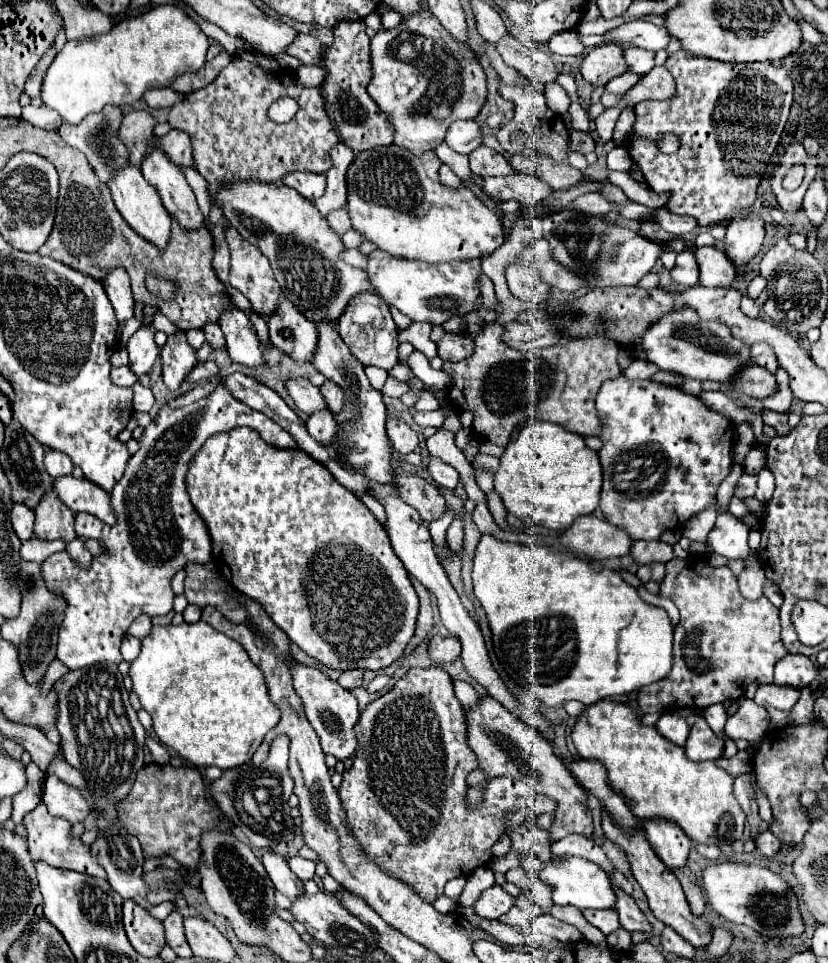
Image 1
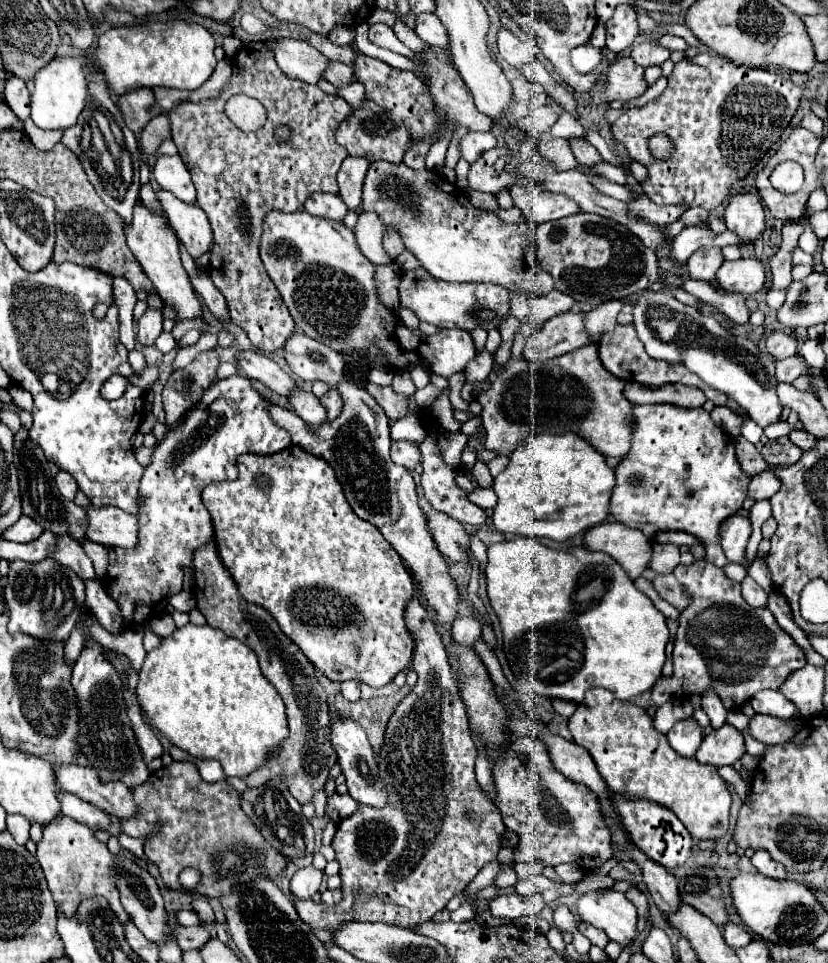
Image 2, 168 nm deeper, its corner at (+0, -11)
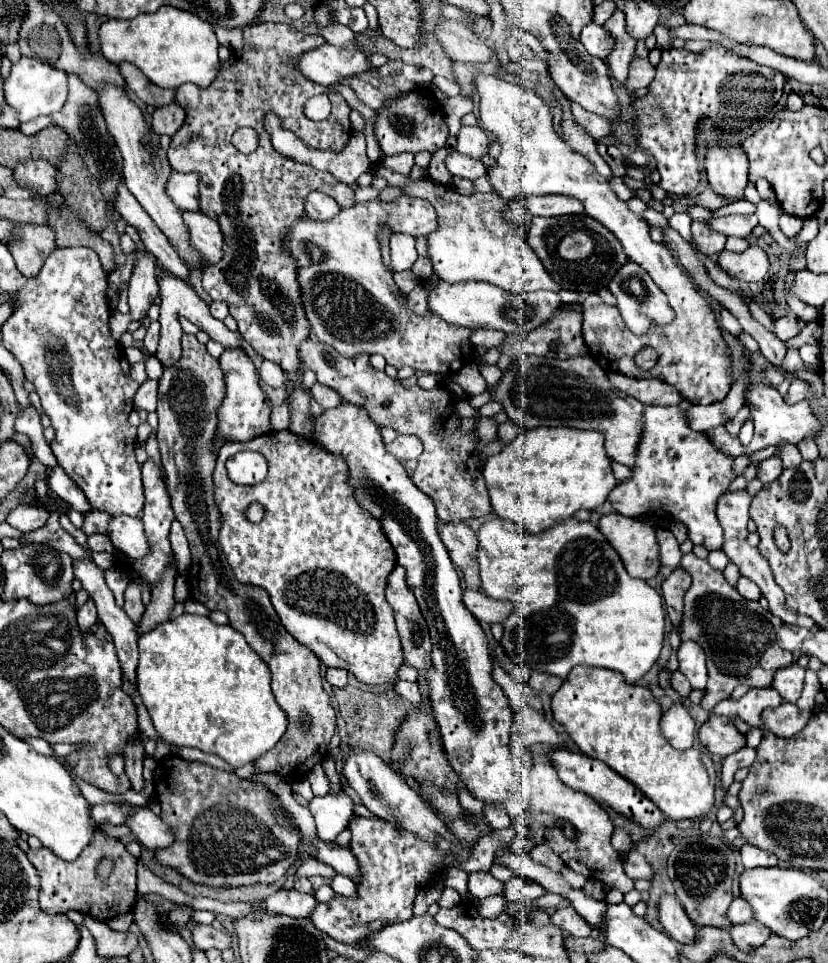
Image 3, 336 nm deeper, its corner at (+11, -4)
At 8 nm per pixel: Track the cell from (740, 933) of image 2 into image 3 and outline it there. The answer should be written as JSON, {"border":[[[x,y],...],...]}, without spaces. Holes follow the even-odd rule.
{"border":[[[737,896],[737,898],[731,902],[731,906],[729,906],[729,918],[731,918],[733,924],[741,924],[741,922],[753,918],[753,910],[751,910],[751,906],[747,904],[747,900],[743,900],[741,896]]]}

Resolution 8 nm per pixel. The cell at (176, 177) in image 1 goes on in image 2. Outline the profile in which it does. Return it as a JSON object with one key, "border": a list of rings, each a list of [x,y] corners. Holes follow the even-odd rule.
{"border":[[[158,189],[156,199],[160,201],[168,223],[176,231],[180,243],[188,249],[192,257],[200,257],[212,247],[212,229],[204,211],[194,203],[184,203],[172,193]]]}

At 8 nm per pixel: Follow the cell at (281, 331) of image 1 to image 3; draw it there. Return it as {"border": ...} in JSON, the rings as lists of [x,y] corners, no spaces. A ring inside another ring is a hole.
{"border":[[[309,338],[305,344],[301,344],[301,360],[305,368],[311,368],[317,374],[321,384],[333,388],[345,402],[365,408],[369,418],[379,428],[389,426],[399,434],[413,434],[423,442],[425,450],[419,456],[413,484],[435,502],[441,522],[461,522],[467,518],[489,516],[493,512],[481,468],[485,460],[493,454],[499,454],[507,442],[495,438],[491,444],[485,444],[477,438],[475,430],[463,432],[461,418],[455,408],[457,404],[445,386],[423,390],[415,384],[407,388],[401,384],[401,380],[389,378],[383,370],[375,370],[369,364],[369,354],[347,358],[317,338]]]}

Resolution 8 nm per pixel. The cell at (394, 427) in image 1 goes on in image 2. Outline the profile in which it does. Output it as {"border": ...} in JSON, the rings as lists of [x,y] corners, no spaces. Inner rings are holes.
{"border":[[[392,441],[392,459],[408,471],[414,471],[420,465],[420,449],[412,441]]]}

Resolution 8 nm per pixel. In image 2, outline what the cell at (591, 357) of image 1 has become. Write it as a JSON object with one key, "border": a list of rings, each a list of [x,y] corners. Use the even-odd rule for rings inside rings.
{"border":[[[596,345],[540,363],[510,357],[506,365],[494,363],[486,385],[476,401],[484,407],[484,445],[498,455],[510,455],[528,435],[568,431],[588,441],[602,455],[624,457],[628,453],[632,405],[622,393],[626,383],[604,369]]]}

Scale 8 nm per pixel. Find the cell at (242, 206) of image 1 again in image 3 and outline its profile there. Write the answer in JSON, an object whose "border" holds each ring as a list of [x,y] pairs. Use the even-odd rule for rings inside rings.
{"border":[[[397,196],[391,202],[383,202],[379,198],[355,204],[351,208],[343,208],[329,222],[313,222],[309,218],[299,220],[285,242],[285,248],[293,252],[299,264],[299,280],[301,292],[305,300],[305,312],[313,328],[313,336],[321,342],[335,346],[337,352],[345,356],[365,354],[381,354],[387,364],[401,368],[411,366],[415,370],[429,370],[433,374],[453,374],[473,360],[475,348],[469,342],[473,330],[447,324],[433,312],[425,312],[423,316],[413,316],[407,308],[405,294],[397,288],[393,280],[393,272],[389,272],[381,258],[379,232],[387,228],[393,234],[409,234],[409,236],[427,236],[437,228],[437,214],[427,200],[413,196]]]}

